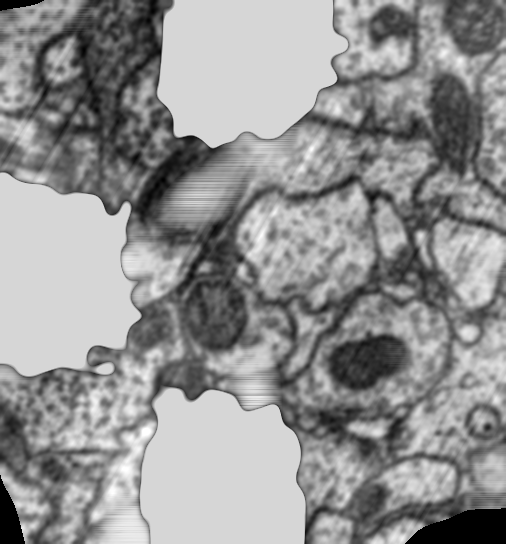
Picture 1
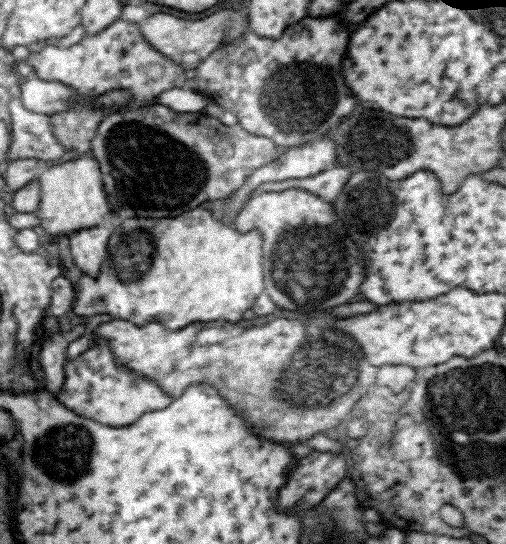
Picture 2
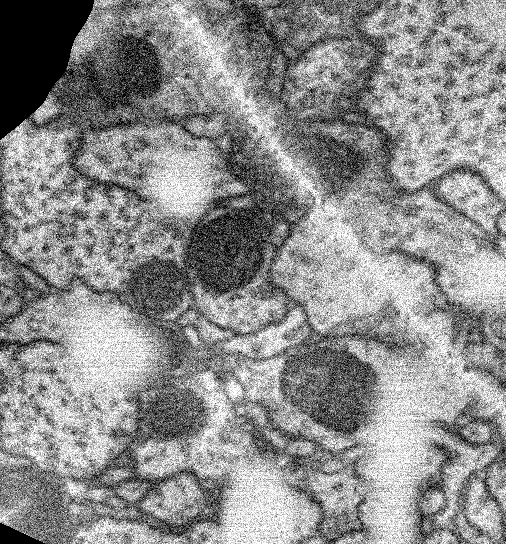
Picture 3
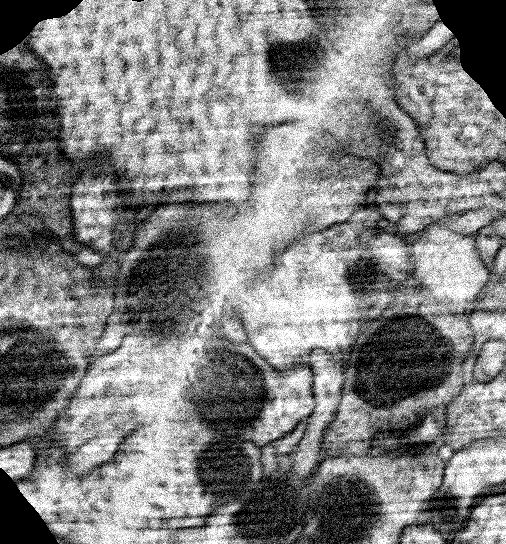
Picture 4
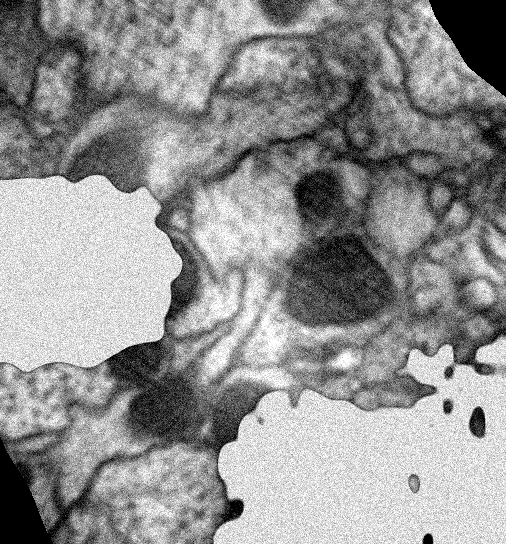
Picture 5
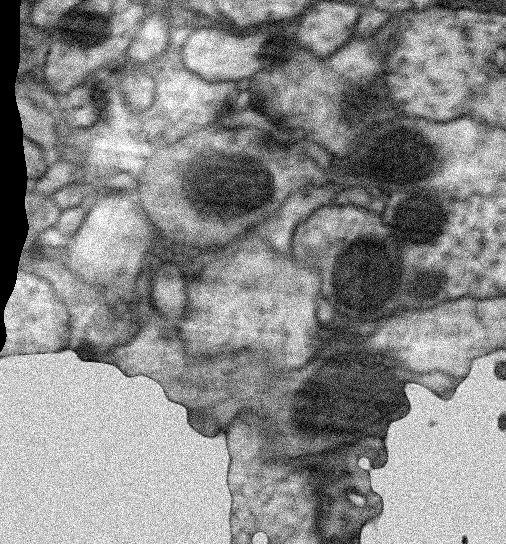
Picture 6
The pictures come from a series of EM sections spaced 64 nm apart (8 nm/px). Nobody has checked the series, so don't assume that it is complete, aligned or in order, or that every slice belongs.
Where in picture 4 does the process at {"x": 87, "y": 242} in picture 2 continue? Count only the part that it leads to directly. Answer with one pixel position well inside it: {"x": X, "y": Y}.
{"x": 392, "y": 254}

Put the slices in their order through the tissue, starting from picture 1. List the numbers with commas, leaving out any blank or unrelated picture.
1, 6, 3, 4, 5, 2

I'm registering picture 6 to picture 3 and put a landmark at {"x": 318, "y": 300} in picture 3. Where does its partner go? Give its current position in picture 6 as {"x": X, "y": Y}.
{"x": 266, "y": 262}

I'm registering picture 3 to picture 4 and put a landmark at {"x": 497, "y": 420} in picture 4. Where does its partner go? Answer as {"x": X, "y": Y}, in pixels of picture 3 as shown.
{"x": 327, "y": 503}

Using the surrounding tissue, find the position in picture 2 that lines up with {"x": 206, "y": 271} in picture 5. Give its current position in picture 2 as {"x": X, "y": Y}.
{"x": 266, "y": 247}

